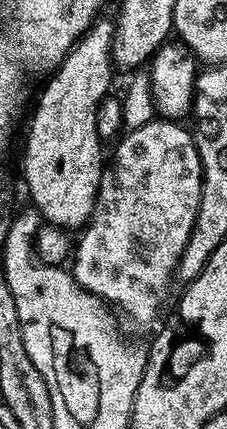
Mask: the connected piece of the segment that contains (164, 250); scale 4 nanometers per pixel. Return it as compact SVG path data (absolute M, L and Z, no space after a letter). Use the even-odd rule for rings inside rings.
M154 118L150 122L146 122L146 126L138 126L137 128L129 128L115 141L116 153L111 153L110 159L107 161L104 173L100 179L100 189L96 195L96 205L92 211L92 218L84 225L78 236L78 243L74 248L74 255L70 260L70 274L80 284L81 288L85 288L93 296L97 296L99 300L107 302L113 309L125 312L132 320L137 320L140 324L148 324L160 312L160 307L164 304L164 299L168 296L168 283L173 283L176 275L176 267L182 258L182 250L186 250L186 244L190 238L190 230L194 218L200 209L200 191L202 190L202 166L198 158L198 150L196 149L196 140L192 137L191 131L187 127L183 128L183 123L177 122L172 118Z

